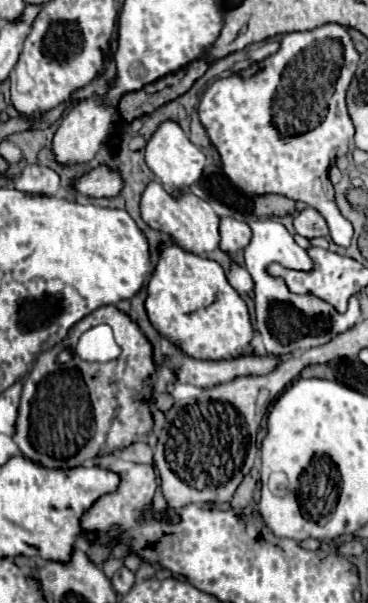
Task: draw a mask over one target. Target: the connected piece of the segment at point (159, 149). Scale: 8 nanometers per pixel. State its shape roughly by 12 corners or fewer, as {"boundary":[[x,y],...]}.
{"boundary":[[176,121],[146,143],[146,165],[168,193],[202,179],[206,157]]}

